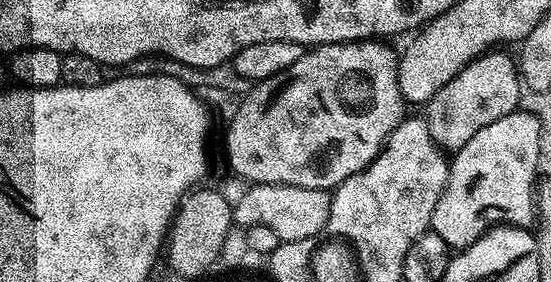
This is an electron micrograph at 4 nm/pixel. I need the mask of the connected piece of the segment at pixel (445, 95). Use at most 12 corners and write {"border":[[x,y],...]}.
{"border":[[505,49],[472,59],[427,104],[429,131],[456,153],[518,110]]}

